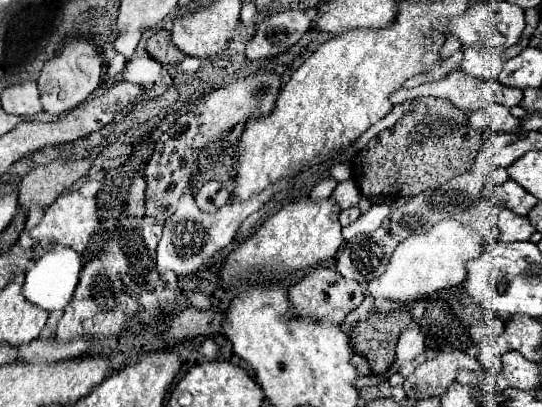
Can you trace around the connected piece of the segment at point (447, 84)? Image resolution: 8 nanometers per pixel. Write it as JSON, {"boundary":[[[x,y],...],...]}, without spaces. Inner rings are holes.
{"boundary":[[[453,71],[449,73],[447,77],[443,77],[441,81],[433,81],[433,83],[425,83],[425,85],[419,85],[419,87],[413,87],[413,89],[397,89],[393,95],[391,95],[391,103],[393,105],[399,105],[399,103],[405,103],[409,99],[417,99],[417,97],[423,97],[423,95],[433,95],[433,97],[445,97],[449,99],[455,107],[463,109],[463,111],[475,111],[487,103],[501,103],[505,107],[513,107],[517,105],[521,99],[523,99],[523,91],[521,89],[509,89],[497,81],[485,81],[485,79],[477,79],[477,77],[469,77],[467,73],[463,71]]]}

